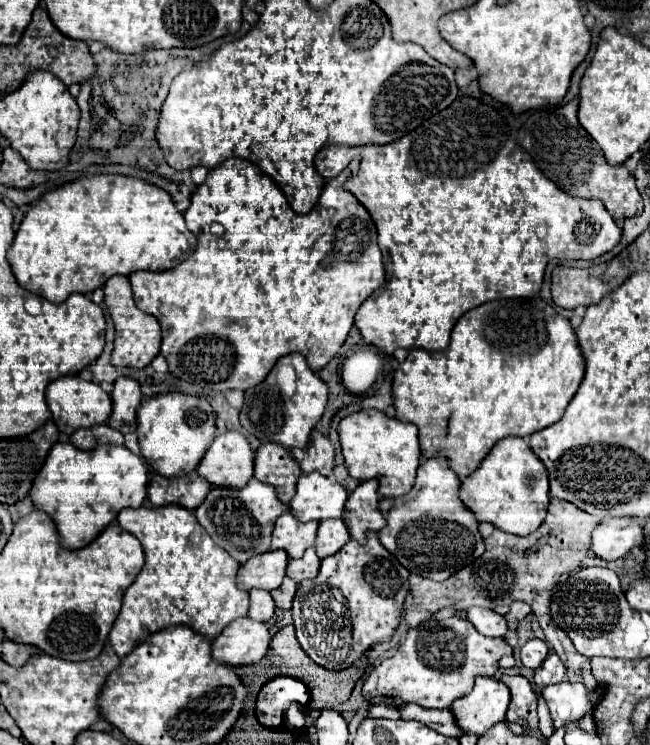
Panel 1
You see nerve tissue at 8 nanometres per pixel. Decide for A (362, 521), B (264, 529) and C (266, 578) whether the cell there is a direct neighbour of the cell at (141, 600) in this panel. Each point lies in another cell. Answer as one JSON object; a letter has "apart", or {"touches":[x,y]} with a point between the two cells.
{"A":"apart","B":{"touches":[213,541]},"C":{"touches":[236,580]}}

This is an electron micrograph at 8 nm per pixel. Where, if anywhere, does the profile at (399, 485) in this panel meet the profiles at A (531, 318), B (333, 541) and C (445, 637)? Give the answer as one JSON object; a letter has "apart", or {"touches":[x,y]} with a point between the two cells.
{"A":{"touches":[417,433]},"B":"apart","C":"apart"}

